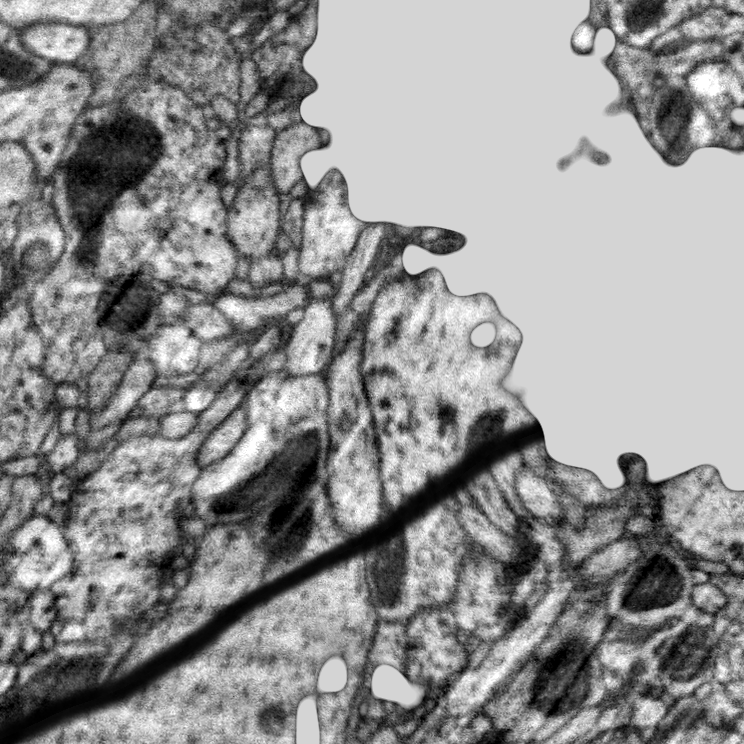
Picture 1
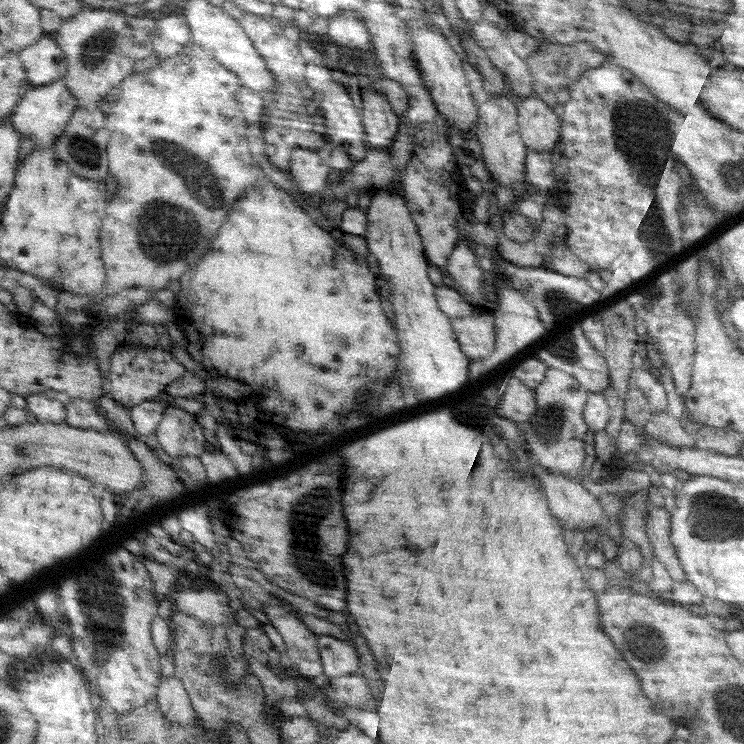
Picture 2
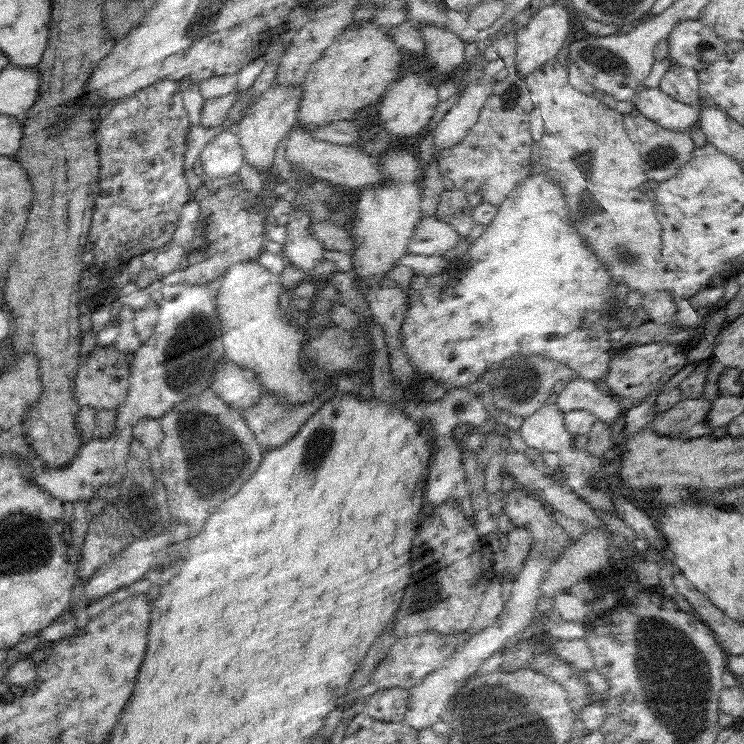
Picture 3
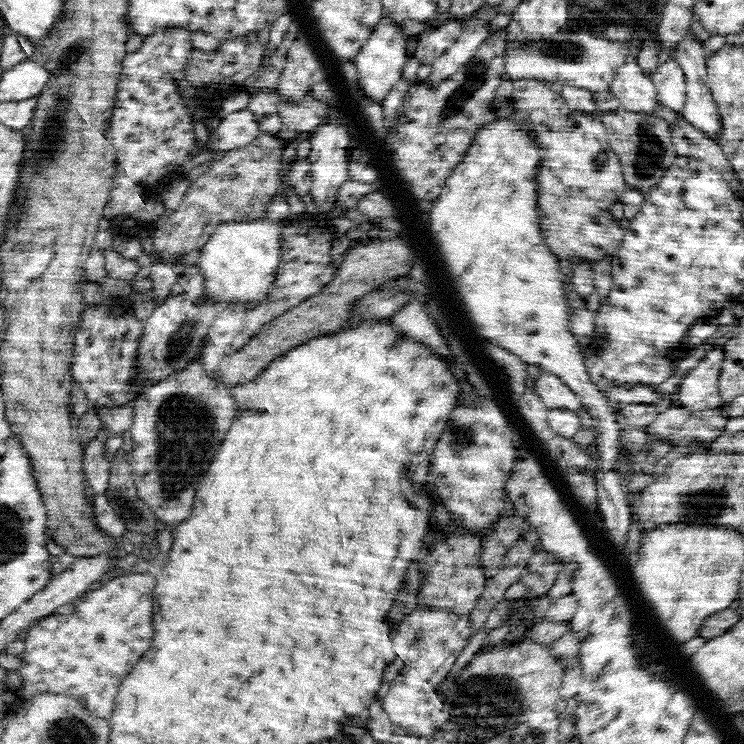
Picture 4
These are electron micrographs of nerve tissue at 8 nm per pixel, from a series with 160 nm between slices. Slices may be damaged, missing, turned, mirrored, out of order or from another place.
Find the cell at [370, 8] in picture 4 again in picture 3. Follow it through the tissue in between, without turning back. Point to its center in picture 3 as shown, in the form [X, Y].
[364, 61]

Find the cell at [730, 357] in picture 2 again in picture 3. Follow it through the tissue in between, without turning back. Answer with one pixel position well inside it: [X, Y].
[0, 403]

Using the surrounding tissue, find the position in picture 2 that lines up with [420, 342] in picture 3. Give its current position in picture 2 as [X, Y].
[355, 344]

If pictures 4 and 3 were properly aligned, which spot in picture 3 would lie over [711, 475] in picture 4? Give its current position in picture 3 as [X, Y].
[717, 470]

